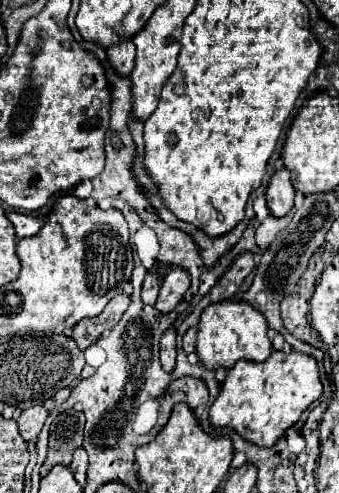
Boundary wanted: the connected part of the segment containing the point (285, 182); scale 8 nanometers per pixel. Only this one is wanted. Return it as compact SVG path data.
M281 168L273 174L265 198L267 198L267 206L271 210L273 216L285 216L291 208L293 208L293 196L295 196L295 188L291 182L291 174L287 168Z

